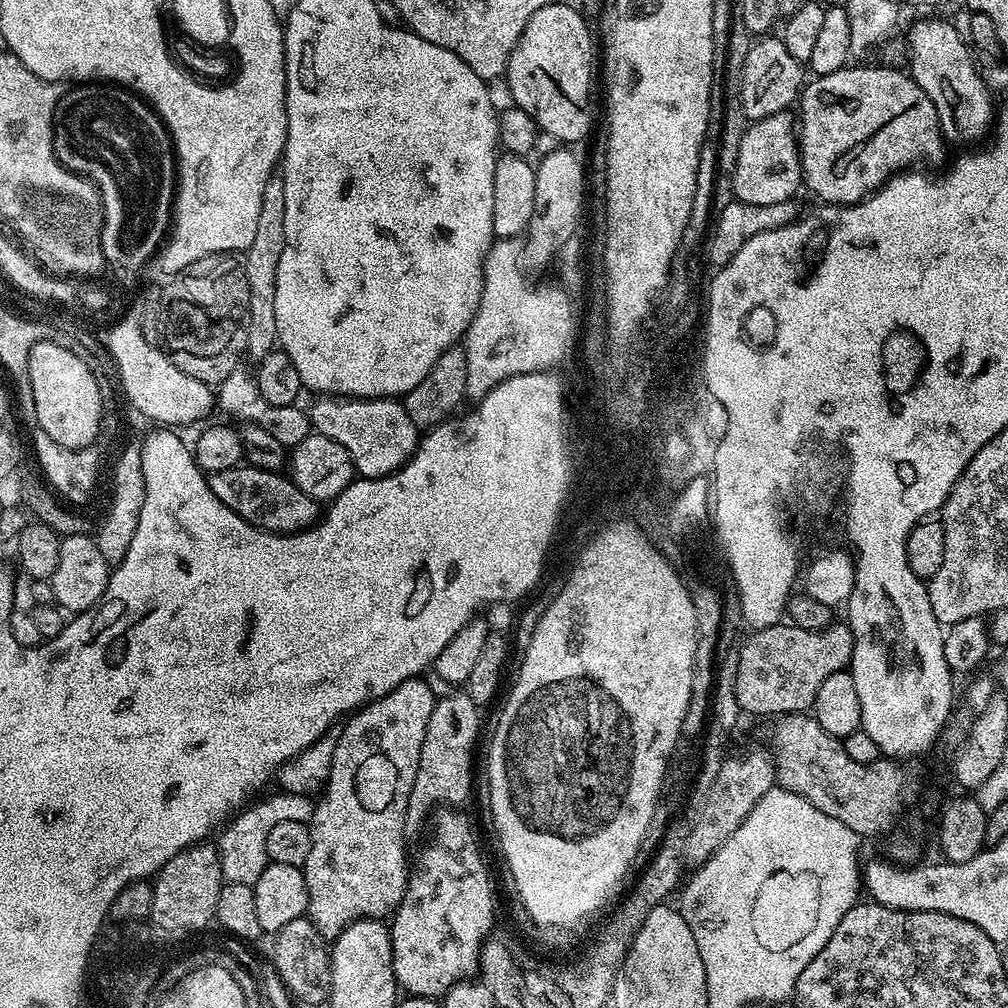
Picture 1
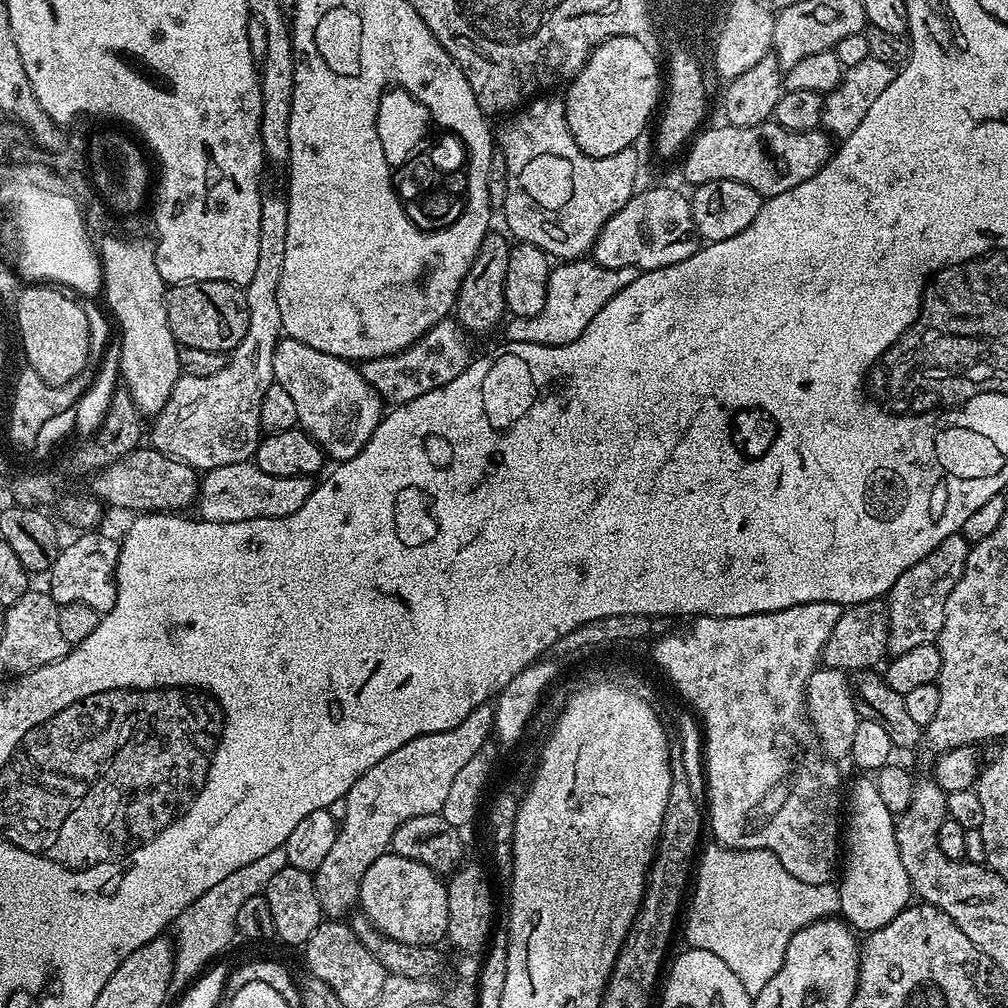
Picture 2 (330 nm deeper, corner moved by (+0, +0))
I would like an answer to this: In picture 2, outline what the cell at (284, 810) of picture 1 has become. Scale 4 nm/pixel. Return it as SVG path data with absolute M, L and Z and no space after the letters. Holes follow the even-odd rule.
M282 847L278 850L270 850L250 862L234 870L227 878L222 878L206 894L202 894L193 902L184 913L174 921L176 936L174 935L174 947L176 949L176 961L172 971L171 987L177 990L192 984L194 980L210 964L219 957L219 952L231 942L232 936L237 935L236 923L238 922L238 910L250 898L261 895L265 886L278 874L278 870L288 867L286 850Z

